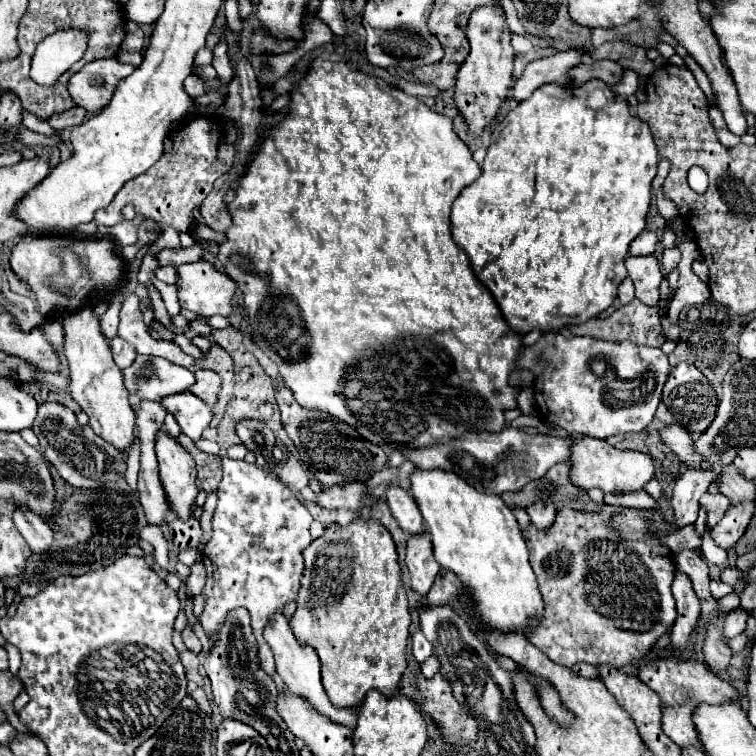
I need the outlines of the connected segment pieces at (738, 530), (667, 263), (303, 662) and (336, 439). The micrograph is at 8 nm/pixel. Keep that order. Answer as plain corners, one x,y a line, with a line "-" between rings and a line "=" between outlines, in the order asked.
739,502
739,504
731,504
729,510
725,512
725,516
721,518
721,522
717,522
711,530
713,540
729,550
745,532
751,516
755,512
755,502
=
665,248
663,258
661,258
661,264
663,264
665,272
671,272
673,268
677,268
679,260
681,260
681,252
677,248
=
279,612
279,614
273,614
265,626
265,640
267,644
271,646
273,654
275,654
275,664
277,664
277,672
279,676
283,678
283,682
293,688
293,692
297,692
299,696
305,696
309,700
309,704
313,704
313,708
317,708
321,714
325,714
327,718
331,718
333,722
337,724
343,724
343,726
349,726
351,730
355,728
355,718
357,718
357,712
351,710
351,708
335,708
331,704
331,700
327,698
325,694
325,688
323,688
323,682
321,682
321,664
319,664
319,658
317,654
313,652
313,648
301,648
301,644
297,642
287,618
=
277,386
275,388
275,400
277,406
281,410
281,420
283,426
287,430
287,434
291,436
291,440
295,442
301,460
305,462
305,466
313,472
313,476
327,488
333,484
343,484
343,482
363,482
367,480
371,474
379,472
385,464
387,464
387,456
385,452
375,446
373,442
365,440
355,428
351,428
349,424
319,412
319,410
307,410
303,406
299,406
293,396
289,396
291,392
285,386

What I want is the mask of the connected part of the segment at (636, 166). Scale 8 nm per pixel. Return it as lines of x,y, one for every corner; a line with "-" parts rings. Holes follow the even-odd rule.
591,80
591,82
583,84
581,88
561,86
561,84
545,84
545,86
537,88
537,92
533,92
531,98
519,102
503,120
499,120
493,126
491,146
489,146
485,162
481,166
481,170
483,170
481,176
471,186
467,186
461,192
461,196
453,202
451,232
453,232
453,240
455,240
455,232
457,232
457,244
467,252
475,276
489,288
489,292
493,292
493,298
497,300
497,304
503,312
503,318
513,328
513,332
521,332
521,334
527,334
531,330
559,332
563,328
577,326
577,324
583,324
583,322
599,316
615,302
617,286
627,278
627,268
623,262
629,256
629,244
645,228
645,216
647,216
649,204
651,204
651,182
657,174
657,162
659,162
657,146
653,142
653,136
651,136
647,124
637,120
633,114
629,114
627,102
623,98
615,96
611,92
611,88
601,80
-
589,96
591,99
605,97
607,102
603,108
589,108
589,104
587,104

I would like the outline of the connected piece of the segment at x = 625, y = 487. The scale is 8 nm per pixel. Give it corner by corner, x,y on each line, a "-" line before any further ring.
577,436
577,440
573,440
569,456
569,480
583,490
591,490
597,486
605,494
613,494
615,490
623,490
625,494
629,494
633,490
643,488
643,484
649,482
653,474
653,460
647,454
623,452
607,444
605,440
593,440
591,436

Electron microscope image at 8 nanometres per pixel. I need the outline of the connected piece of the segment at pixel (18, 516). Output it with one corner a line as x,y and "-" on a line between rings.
15,508
13,522
35,554
43,552
53,542
53,530
31,508

